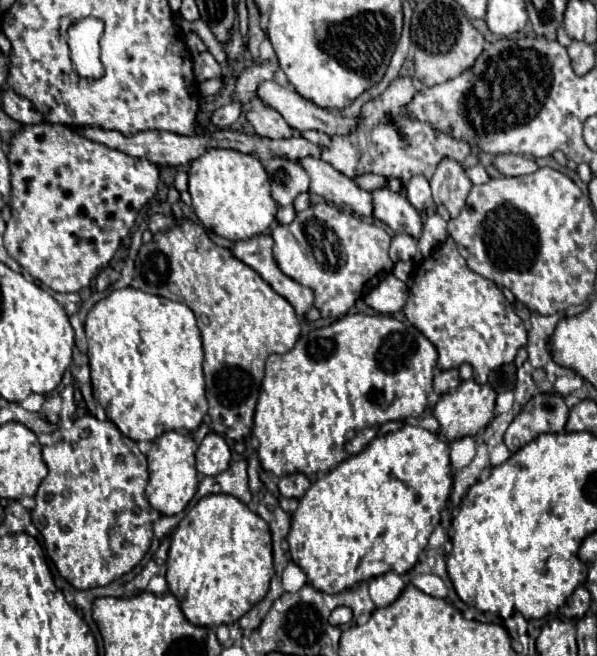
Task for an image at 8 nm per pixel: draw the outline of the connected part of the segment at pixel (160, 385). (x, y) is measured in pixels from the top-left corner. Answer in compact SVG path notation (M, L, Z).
M134 288L112 290L88 312L84 328L88 338L86 354L92 370L94 396L124 436L136 442L156 440L168 430L196 430L200 426L208 412L202 366L204 352L194 312L186 304Z

